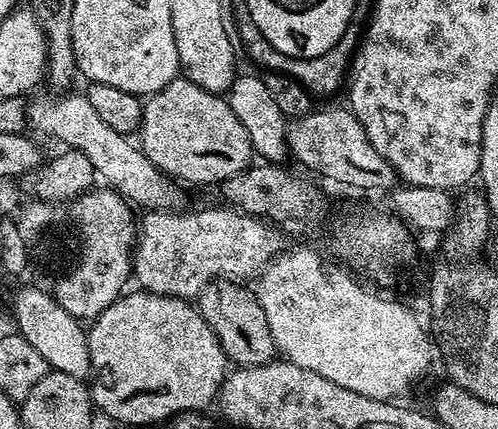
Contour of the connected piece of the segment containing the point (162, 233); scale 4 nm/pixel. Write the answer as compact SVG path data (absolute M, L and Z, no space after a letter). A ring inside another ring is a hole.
M221 208L198 209L195 213L164 209L143 212L136 225L133 280L138 280L147 293L183 299L197 298L209 281L253 282L278 256L282 237L261 217Z

